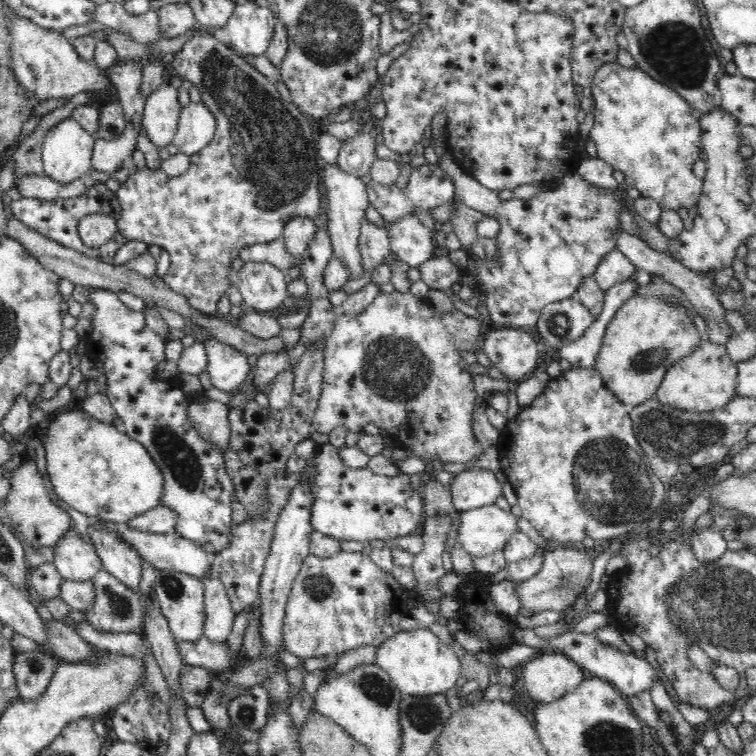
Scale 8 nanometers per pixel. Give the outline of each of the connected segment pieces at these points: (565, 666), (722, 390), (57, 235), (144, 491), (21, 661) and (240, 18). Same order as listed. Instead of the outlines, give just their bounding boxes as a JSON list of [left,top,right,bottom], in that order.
[[521,652,587,703],[655,333,738,412],[9,182,128,264],[41,410,165,524],[13,649,56,700],[225,2,276,56]]

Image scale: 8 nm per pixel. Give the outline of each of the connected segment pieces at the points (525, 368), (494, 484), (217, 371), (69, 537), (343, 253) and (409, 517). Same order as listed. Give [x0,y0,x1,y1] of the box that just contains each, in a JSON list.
[[481,328,540,383],[450,469,503,513],[202,337,251,393],[53,530,103,581],[321,163,369,280],[302,442,425,544]]

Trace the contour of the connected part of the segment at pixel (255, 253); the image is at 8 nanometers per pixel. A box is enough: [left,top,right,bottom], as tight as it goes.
[239,238,295,272]

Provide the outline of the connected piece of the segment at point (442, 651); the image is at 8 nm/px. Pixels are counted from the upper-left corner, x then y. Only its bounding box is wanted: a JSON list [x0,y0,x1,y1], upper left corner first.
[376,628,460,696]

